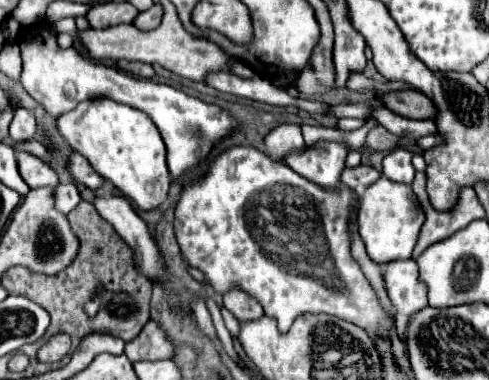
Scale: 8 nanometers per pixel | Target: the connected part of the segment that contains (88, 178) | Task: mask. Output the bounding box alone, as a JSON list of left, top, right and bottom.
[66,152,104,190]

